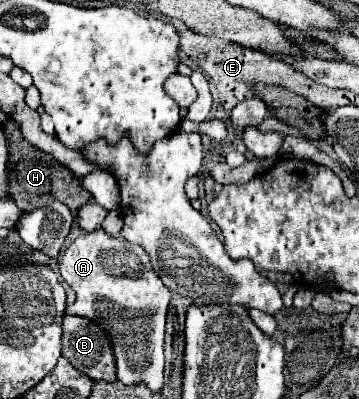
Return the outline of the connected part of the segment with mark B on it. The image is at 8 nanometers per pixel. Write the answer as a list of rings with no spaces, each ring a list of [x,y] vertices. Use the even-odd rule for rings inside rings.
[[[65,316],[63,320],[63,356],[93,382],[117,380],[113,348],[109,336],[91,320]]]

